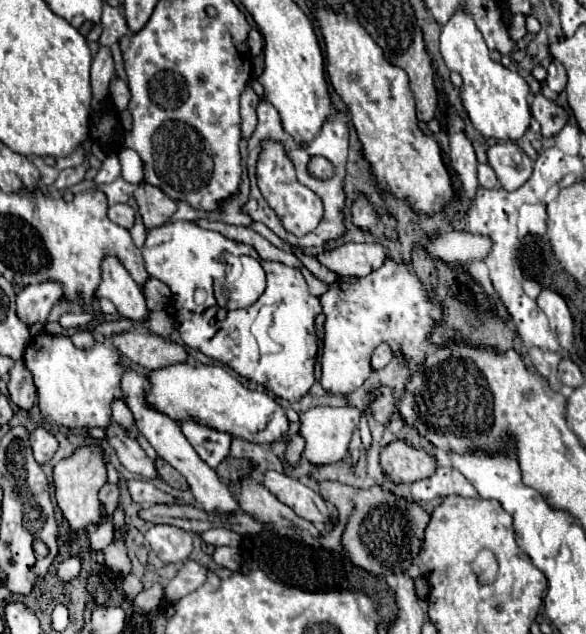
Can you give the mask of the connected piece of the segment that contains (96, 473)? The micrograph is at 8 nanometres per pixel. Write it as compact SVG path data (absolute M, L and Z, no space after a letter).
M99 445L81 447L69 459L63 459L53 469L53 483L55 483L55 499L63 517L67 519L71 531L87 529L89 525L101 525L107 521L107 515L101 513L101 503L97 499L99 489L107 483L105 461Z

